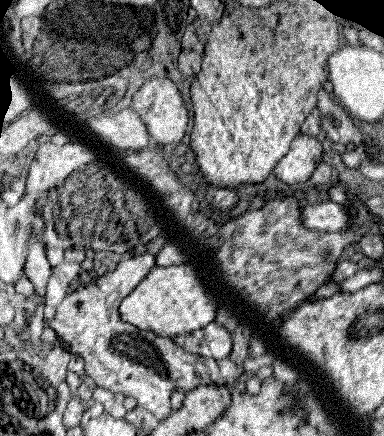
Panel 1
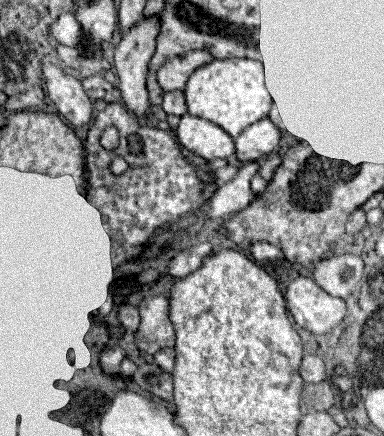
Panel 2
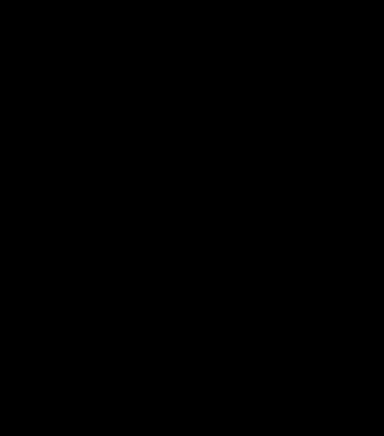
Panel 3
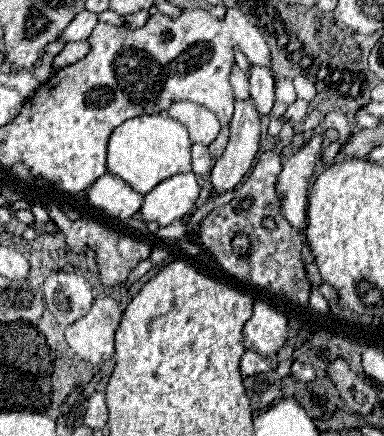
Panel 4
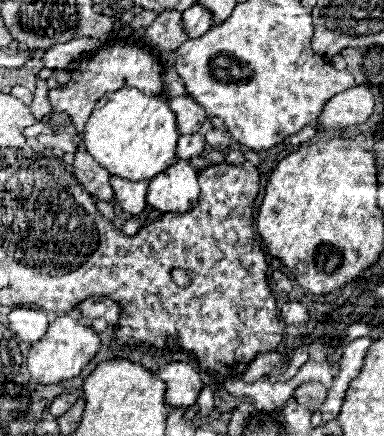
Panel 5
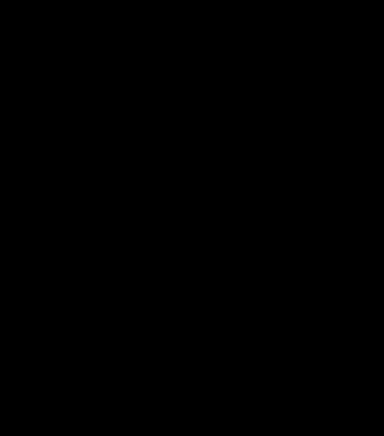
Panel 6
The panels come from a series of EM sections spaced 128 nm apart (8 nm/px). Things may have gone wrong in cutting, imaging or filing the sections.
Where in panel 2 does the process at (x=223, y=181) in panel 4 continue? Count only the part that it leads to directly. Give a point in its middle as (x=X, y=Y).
(x=133, y=54)

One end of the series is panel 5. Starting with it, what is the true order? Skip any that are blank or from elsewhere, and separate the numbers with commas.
5, 1, 2, 4

